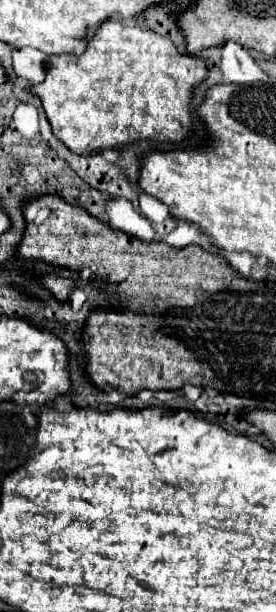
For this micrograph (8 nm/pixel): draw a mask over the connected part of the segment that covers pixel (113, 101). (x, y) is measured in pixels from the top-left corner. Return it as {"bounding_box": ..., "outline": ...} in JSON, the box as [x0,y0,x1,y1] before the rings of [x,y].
{"bounding_box":[30,19,206,153],"outline":[[[106,19],[82,55],[50,55],[46,77],[30,93],[42,101],[52,133],[74,153],[116,149],[128,141],[182,141],[190,133],[190,91],[206,79],[200,57],[178,53],[168,37]]]}

